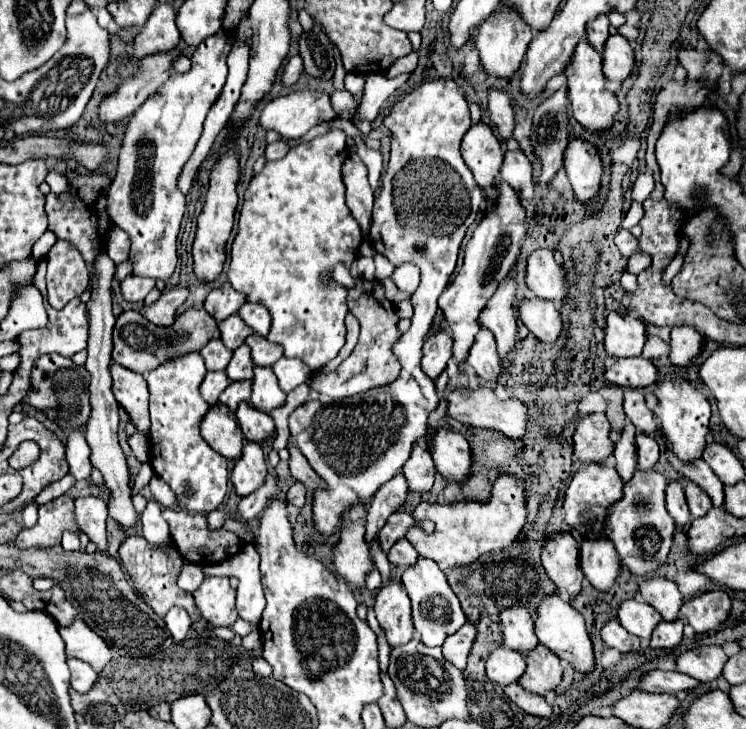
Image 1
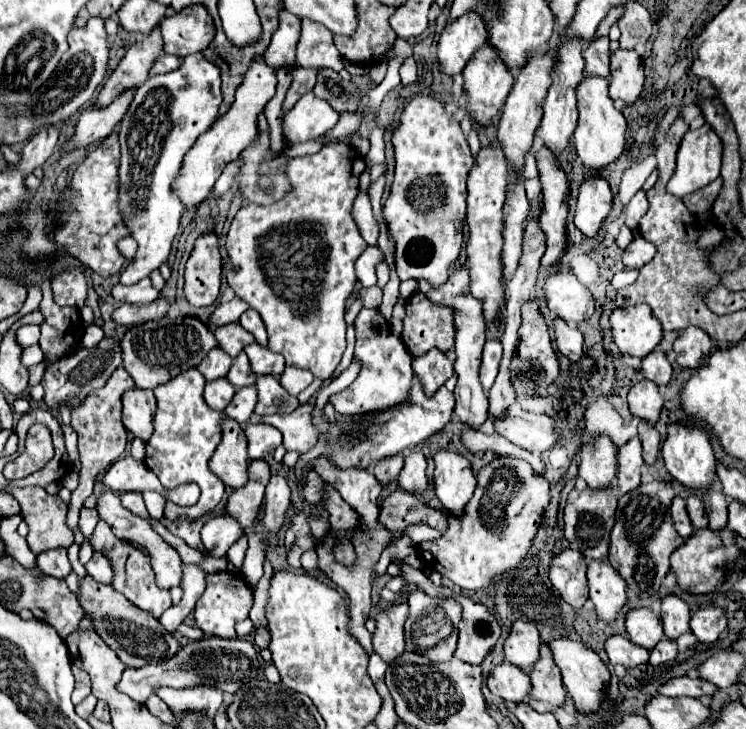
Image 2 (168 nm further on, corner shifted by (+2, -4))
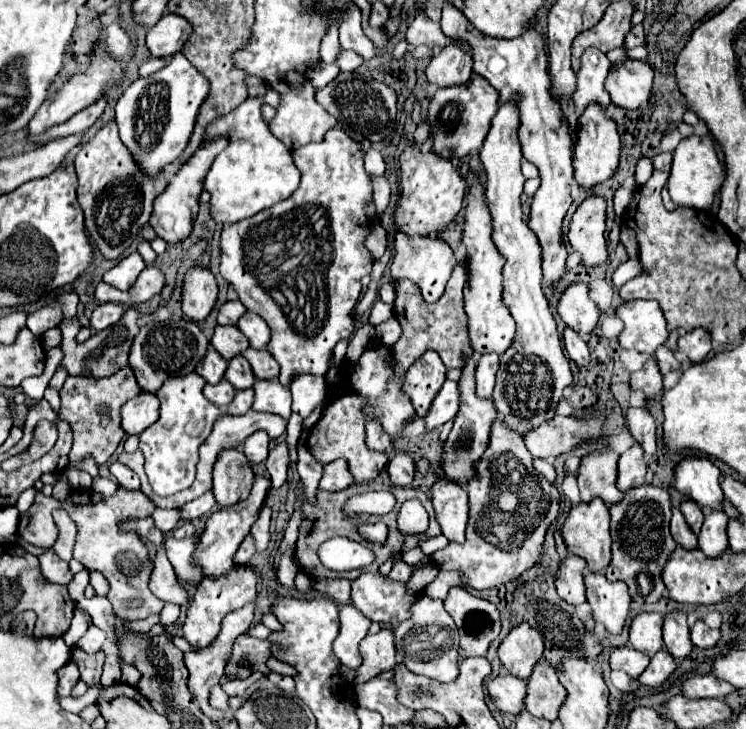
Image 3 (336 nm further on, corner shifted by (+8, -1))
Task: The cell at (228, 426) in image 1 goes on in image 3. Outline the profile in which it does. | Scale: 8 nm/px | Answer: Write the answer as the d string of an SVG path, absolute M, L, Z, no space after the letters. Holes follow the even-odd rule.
M226 449L214 465L214 499L218 509L228 509L250 495L254 471L246 455L238 449Z

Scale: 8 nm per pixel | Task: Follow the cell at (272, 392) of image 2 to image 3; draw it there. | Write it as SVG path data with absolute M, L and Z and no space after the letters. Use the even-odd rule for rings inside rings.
M256 381L254 383L256 399L254 399L254 411L262 413L274 413L284 419L290 417L290 391L280 385L280 381Z

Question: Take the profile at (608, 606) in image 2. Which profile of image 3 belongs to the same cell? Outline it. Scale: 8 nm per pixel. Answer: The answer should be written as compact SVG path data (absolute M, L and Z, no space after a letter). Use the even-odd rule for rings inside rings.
M588 573L584 577L586 583L586 601L592 607L592 619L608 629L612 635L620 635L624 629L624 623L630 613L630 595L628 595L628 585L622 581L608 581L602 573Z

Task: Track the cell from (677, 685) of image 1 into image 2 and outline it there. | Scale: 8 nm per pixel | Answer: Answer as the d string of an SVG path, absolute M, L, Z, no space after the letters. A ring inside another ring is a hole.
M680 676L680 678L672 678L668 682L664 682L658 692L664 696L704 696L704 694L714 694L718 688L702 678L688 678L688 676Z

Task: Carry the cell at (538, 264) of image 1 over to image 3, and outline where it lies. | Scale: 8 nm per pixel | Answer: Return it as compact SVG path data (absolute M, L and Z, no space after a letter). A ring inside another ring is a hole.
M574 283L564 291L558 303L558 313L570 329L584 337L588 337L596 329L600 319L600 309L590 299L586 283Z

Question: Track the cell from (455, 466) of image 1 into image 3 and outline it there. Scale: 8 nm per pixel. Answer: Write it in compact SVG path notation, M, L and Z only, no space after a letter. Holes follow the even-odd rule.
M442 475L432 487L432 503L436 521L450 541L462 543L466 537L468 525L468 493L466 489L458 489L458 485L450 485L442 481Z

